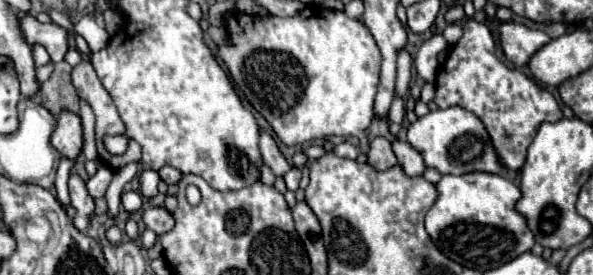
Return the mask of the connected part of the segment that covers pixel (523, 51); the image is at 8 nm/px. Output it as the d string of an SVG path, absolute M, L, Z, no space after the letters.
M504 22L500 26L500 46L506 54L506 58L516 66L526 66L530 58L548 44L550 38L540 30L530 30L524 24L516 22Z

